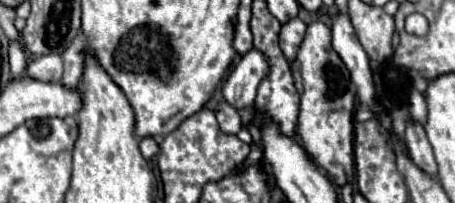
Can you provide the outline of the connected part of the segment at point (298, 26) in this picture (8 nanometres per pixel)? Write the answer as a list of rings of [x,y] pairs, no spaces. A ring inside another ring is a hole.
[[[295,17],[295,19],[289,19],[287,23],[281,25],[281,33],[279,33],[279,47],[285,55],[287,61],[293,61],[295,55],[297,55],[297,49],[305,37],[305,29],[307,25]]]

